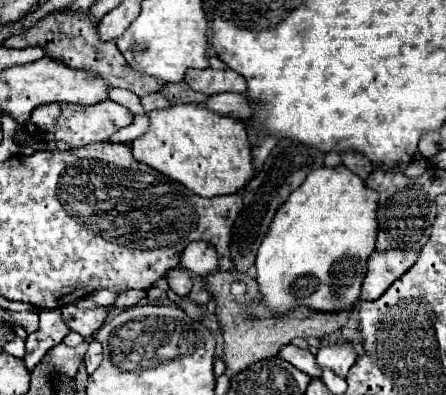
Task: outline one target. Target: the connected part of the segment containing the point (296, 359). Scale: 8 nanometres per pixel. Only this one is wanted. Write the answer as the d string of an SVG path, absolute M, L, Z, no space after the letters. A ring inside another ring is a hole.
M286 344L284 348L280 348L278 356L280 356L282 360L290 362L292 366L296 366L298 370L306 372L310 378L320 378L320 376L322 376L322 370L320 370L320 366L316 364L316 360L314 360L314 356L312 356L310 350L302 350L302 348L294 346L294 344Z

